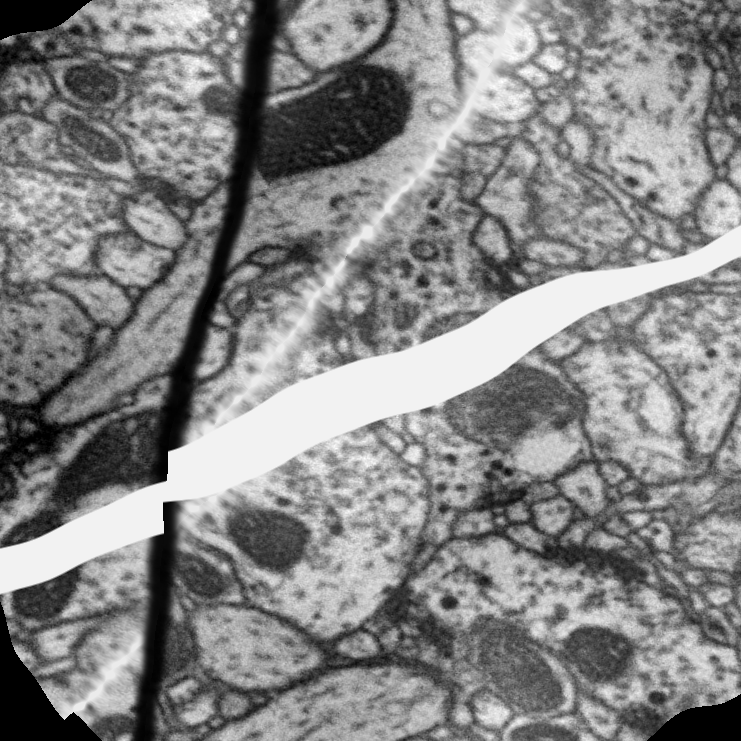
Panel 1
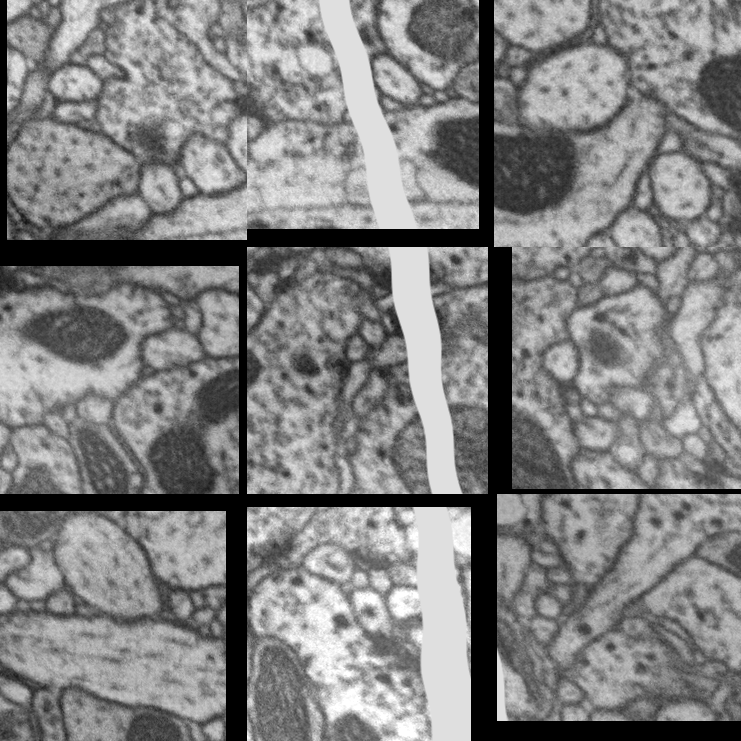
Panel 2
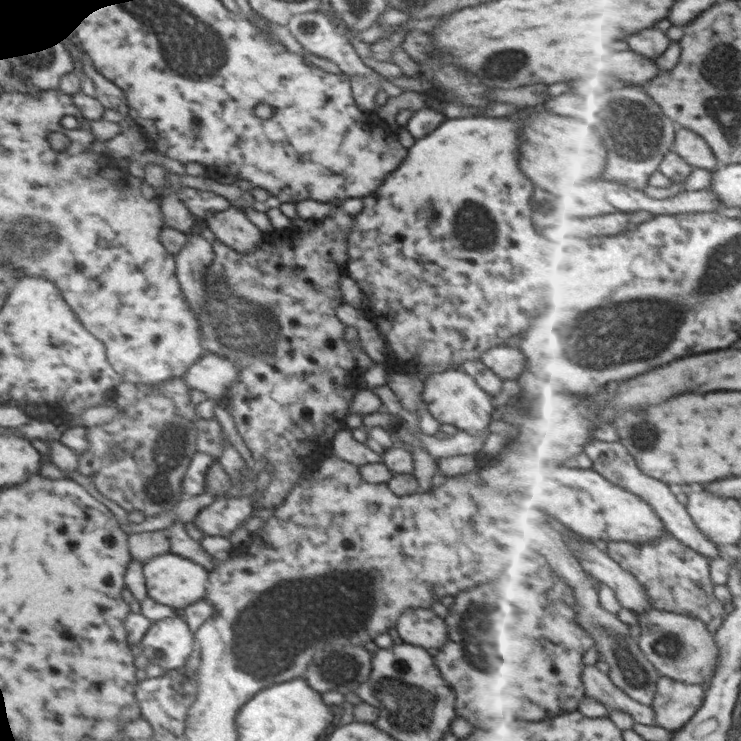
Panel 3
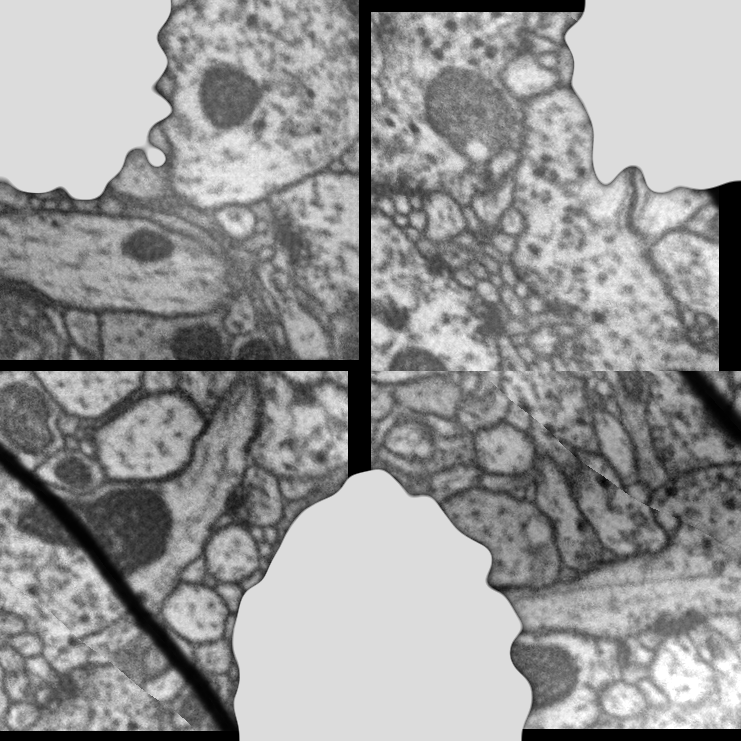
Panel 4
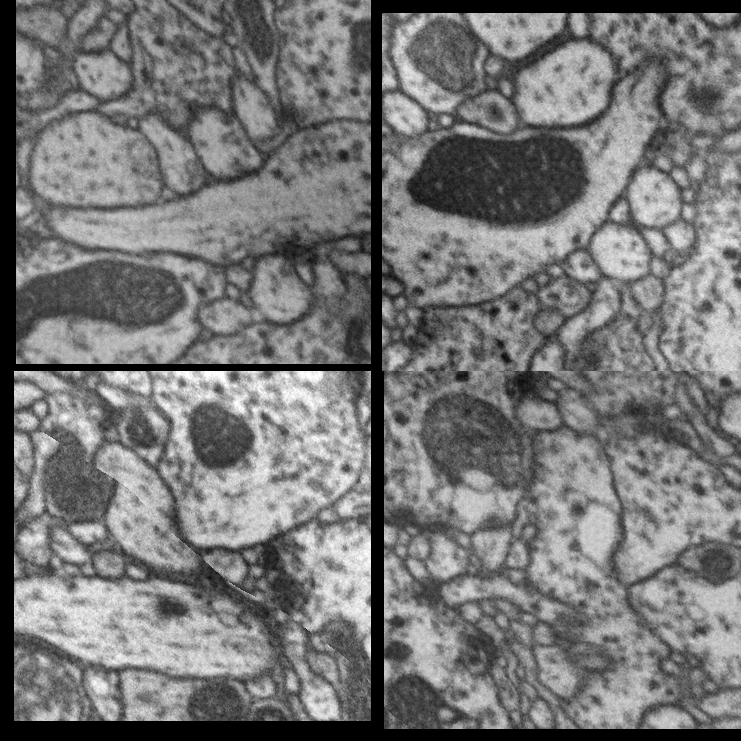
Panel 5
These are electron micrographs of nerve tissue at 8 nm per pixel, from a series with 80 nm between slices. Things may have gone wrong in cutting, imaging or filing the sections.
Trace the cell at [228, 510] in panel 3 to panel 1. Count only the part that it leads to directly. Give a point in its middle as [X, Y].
[483, 159]

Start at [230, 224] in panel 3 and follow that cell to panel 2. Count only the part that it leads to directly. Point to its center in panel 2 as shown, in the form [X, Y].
[407, 603]

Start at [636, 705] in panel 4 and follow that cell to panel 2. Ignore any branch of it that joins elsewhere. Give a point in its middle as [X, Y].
[174, 348]

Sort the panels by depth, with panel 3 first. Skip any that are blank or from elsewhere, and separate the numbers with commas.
3, 4, 5, 1, 2

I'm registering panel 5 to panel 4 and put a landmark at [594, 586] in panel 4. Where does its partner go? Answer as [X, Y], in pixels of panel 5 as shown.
[201, 209]

